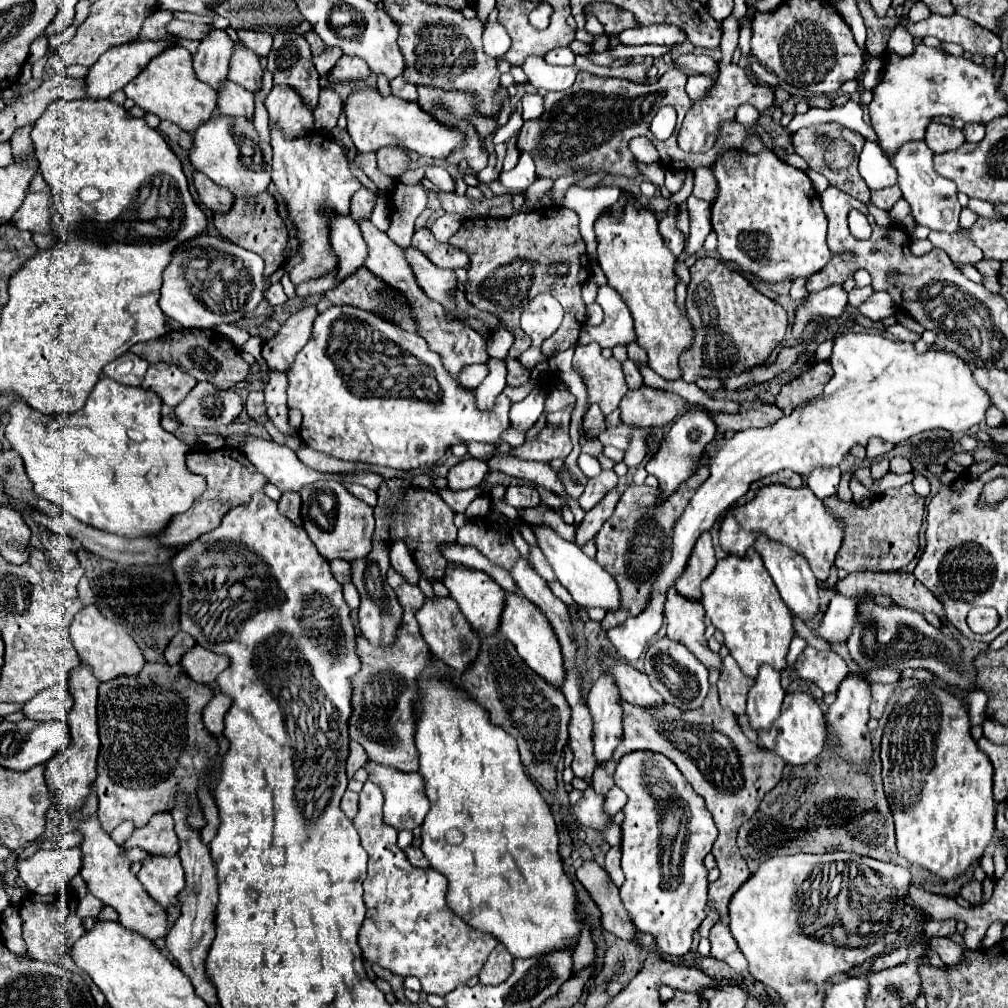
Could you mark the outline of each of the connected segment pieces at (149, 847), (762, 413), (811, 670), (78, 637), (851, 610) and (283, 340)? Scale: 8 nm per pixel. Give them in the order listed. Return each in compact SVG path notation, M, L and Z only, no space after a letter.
M155 814L143 828L135 828L123 846L139 846L149 854L175 854L179 850L179 842L171 824L171 814Z
M743 402L739 414L725 414L725 412L713 412L713 420L719 428L719 432L727 430L745 430L745 428L765 428L777 422L783 416L779 408L773 404L763 402Z
M807 646L795 662L795 672L801 680L815 682L827 694L837 692L841 680L847 676L847 664L835 652L821 654L815 648Z
M85 606L73 618L69 632L71 632L71 640L73 640L73 646L75 646L81 662L89 664L93 668L93 674L101 682L109 682L109 680L113 680L115 676L121 676L121 674L137 676L147 662L143 652L139 650L137 642L131 638L131 634L121 624L103 618L101 612L97 610L97 606Z
M833 594L817 628L817 636L833 644L847 642L857 618L859 618L859 600L843 594Z
M303 306L299 312L291 314L287 322L279 328L279 332L263 344L263 358L267 362L267 370L285 372L295 360L297 352L311 338L311 328L315 318L319 316L317 306Z

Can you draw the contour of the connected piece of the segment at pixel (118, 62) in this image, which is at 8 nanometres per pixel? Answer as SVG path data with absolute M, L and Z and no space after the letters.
M137 40L131 44L121 44L119 48L111 48L109 52L105 52L87 72L87 76L83 78L83 90L85 90L85 98L87 100L105 100L109 98L113 92L121 90L131 78L135 78L151 60L151 56L157 56L159 52L163 52L163 48L167 48L167 44L171 44L169 40L159 40L159 42L151 42L151 40Z

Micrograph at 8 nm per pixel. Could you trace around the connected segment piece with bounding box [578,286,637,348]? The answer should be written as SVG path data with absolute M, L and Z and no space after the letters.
M601 286L597 294L597 302L603 308L603 322L599 326L581 328L578 344L586 345L589 342L599 342L601 348L615 348L627 346L637 340L633 318L627 304L611 286Z

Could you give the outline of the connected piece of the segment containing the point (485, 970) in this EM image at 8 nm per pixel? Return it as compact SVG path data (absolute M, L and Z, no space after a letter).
M497 944L495 950L489 954L487 962L483 964L479 980L481 984L501 984L511 974L511 968L513 968L513 956L507 952L503 944Z

